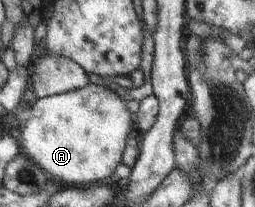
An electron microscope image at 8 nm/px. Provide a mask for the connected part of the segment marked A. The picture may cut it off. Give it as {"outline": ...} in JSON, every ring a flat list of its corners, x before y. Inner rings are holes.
{"outline":[[90,82,88,87,78,91,31,99,33,106,30,112,18,118,20,130,16,137,21,153,30,157,32,163,36,163,52,180,64,187,98,185,115,173,126,147,126,137,135,132,134,115,116,92]]}

